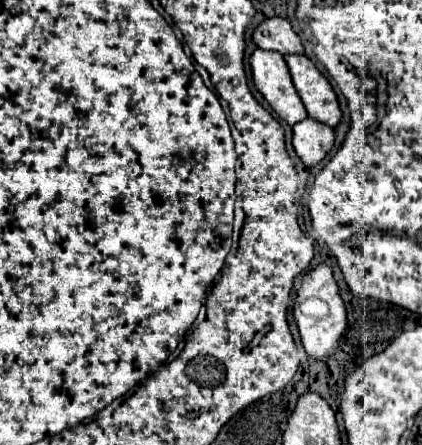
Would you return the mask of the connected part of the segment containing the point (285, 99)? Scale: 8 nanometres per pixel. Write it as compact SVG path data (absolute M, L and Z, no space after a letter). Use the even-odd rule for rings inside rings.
M256 48L250 56L252 78L256 90L266 98L266 102L274 108L274 112L286 120L290 126L304 120L306 108L292 84L288 66L278 52L268 52Z

